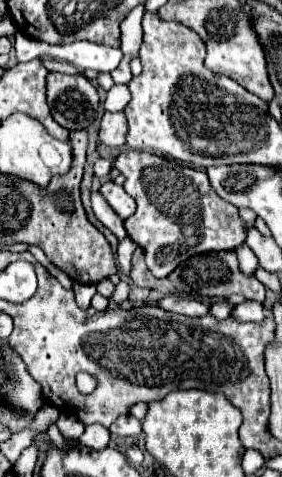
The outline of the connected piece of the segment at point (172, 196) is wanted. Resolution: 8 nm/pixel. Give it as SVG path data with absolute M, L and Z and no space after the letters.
M133 149L121 151L113 165L119 169L119 173L125 175L127 181L123 187L137 203L137 211L125 219L127 235L137 245L143 247L147 267L155 277L167 277L171 271L175 271L175 267L179 263L183 263L185 259L189 259L193 255L211 253L211 251L213 253L235 251L239 245L245 243L247 227L245 227L243 219L239 217L239 209L235 209L231 203L227 203L227 201L219 199L219 195L215 195L215 189L209 185L207 173L203 169L175 165L175 163L167 161L165 157L159 157L155 153L133 151Z

